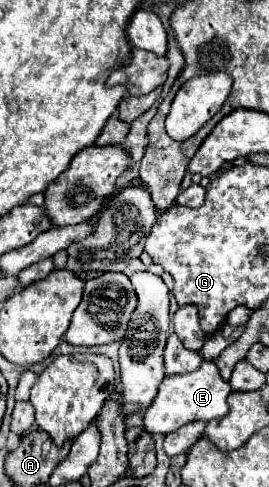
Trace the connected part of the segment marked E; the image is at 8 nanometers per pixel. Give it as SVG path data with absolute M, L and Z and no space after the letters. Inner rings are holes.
M204 360L202 366L190 374L178 374L178 376L166 376L166 382L162 382L162 390L158 390L158 398L150 404L150 410L144 414L144 430L148 434L170 434L178 430L182 424L194 422L194 420L214 420L224 418L228 412L226 398L232 392L230 384L222 380L218 366L214 362Z

